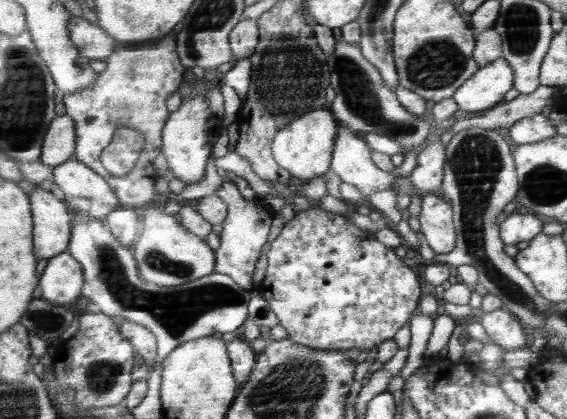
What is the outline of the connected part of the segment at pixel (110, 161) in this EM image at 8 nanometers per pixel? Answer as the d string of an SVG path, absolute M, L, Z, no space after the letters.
M122 127L117 130L112 144L106 148L102 155L102 162L112 174L119 177L130 176L130 173L135 172L140 158L138 158L138 154L134 156L130 128Z

